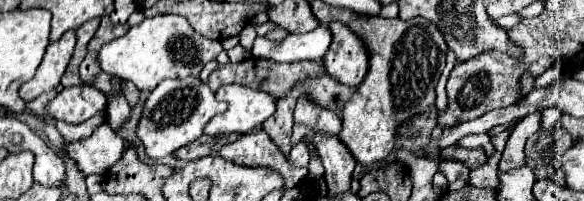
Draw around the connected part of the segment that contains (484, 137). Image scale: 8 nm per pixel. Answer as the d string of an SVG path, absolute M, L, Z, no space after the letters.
M472 134L463 137L461 141L457 143L458 146L474 149L482 147L485 150L487 157L494 153L494 146L490 141L490 136L487 134Z

